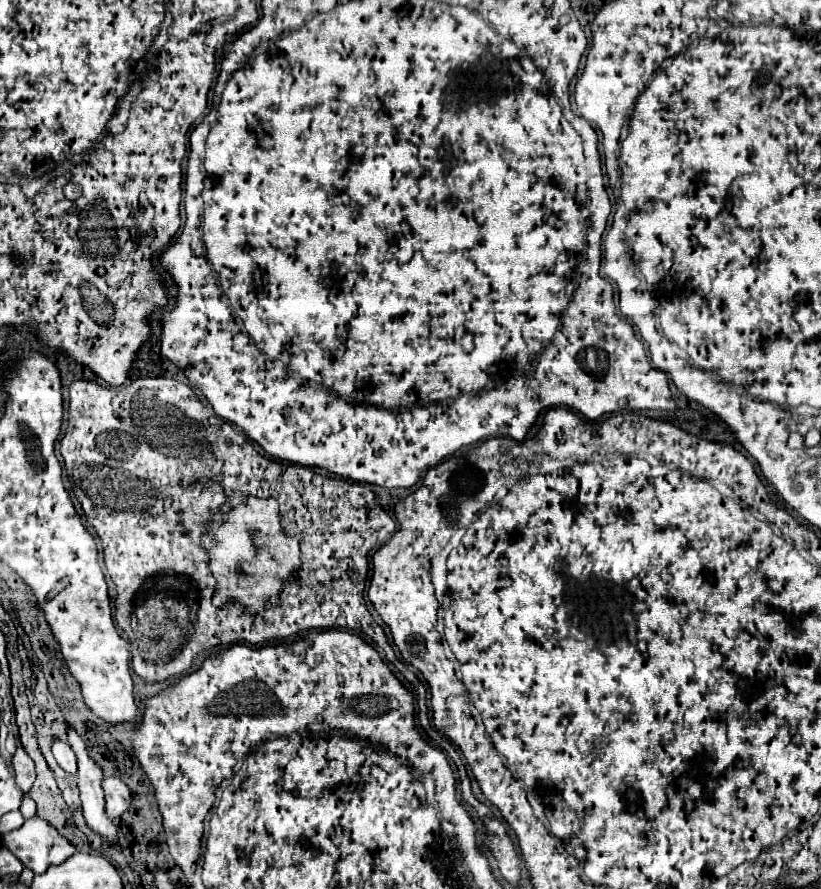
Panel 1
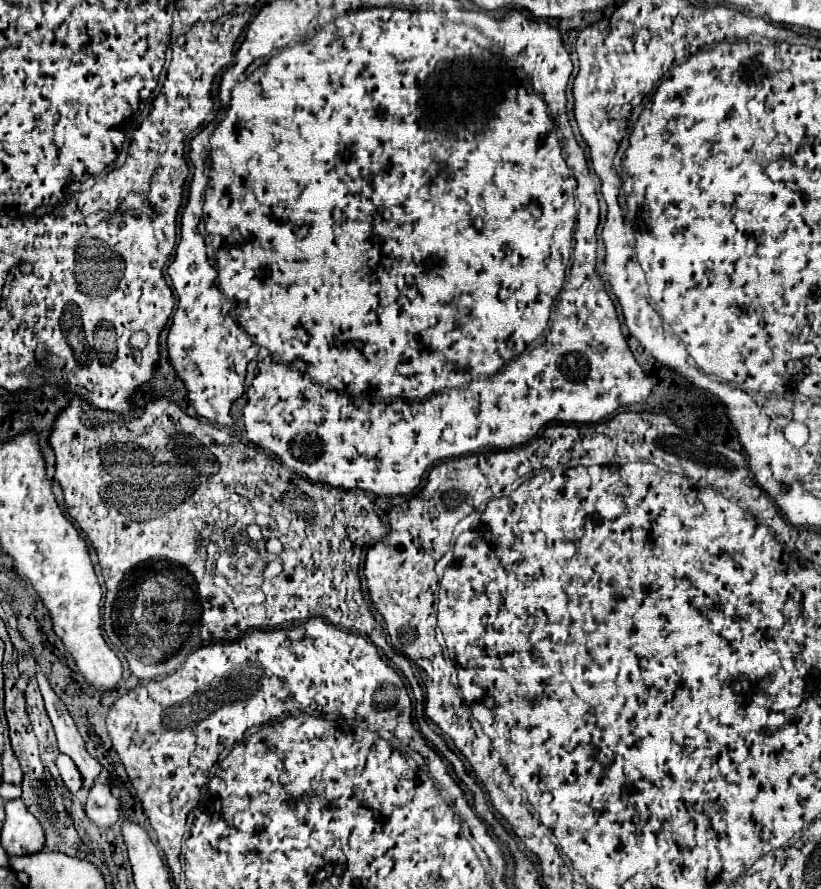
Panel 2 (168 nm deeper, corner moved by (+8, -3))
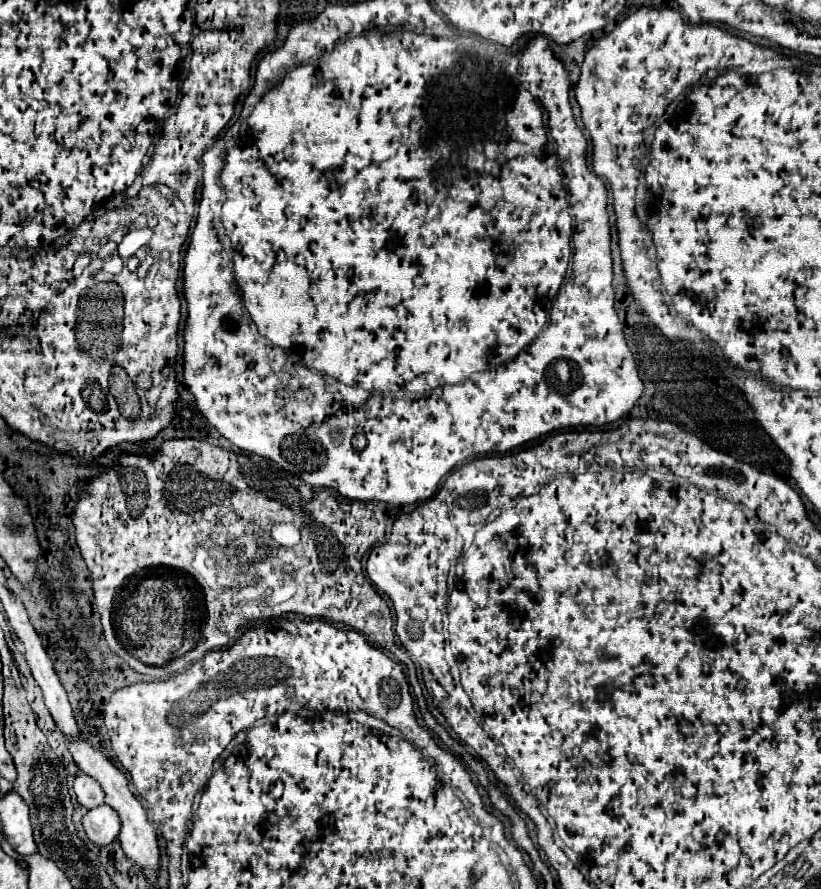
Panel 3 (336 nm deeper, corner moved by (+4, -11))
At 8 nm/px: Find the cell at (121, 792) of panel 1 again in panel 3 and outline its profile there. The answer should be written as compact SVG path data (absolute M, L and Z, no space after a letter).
M100 805L84 815L82 825L90 841L98 845L110 845L120 831L120 817L110 805Z

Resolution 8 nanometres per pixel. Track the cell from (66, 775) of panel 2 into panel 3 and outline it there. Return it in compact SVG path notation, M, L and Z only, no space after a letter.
M86 773L76 775L74 779L74 795L78 799L78 803L86 809L98 807L104 803L104 791L98 785L98 781L94 781L92 777L88 777Z

